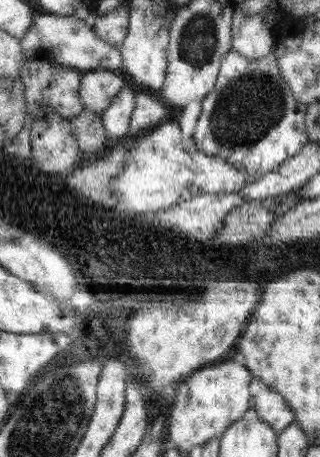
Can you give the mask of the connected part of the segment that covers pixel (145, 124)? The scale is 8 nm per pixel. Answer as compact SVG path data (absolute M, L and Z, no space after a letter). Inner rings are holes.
M139 90L135 97L134 111L131 113L128 134L135 134L141 128L151 129L162 124L169 114L169 108L166 106L159 94Z

